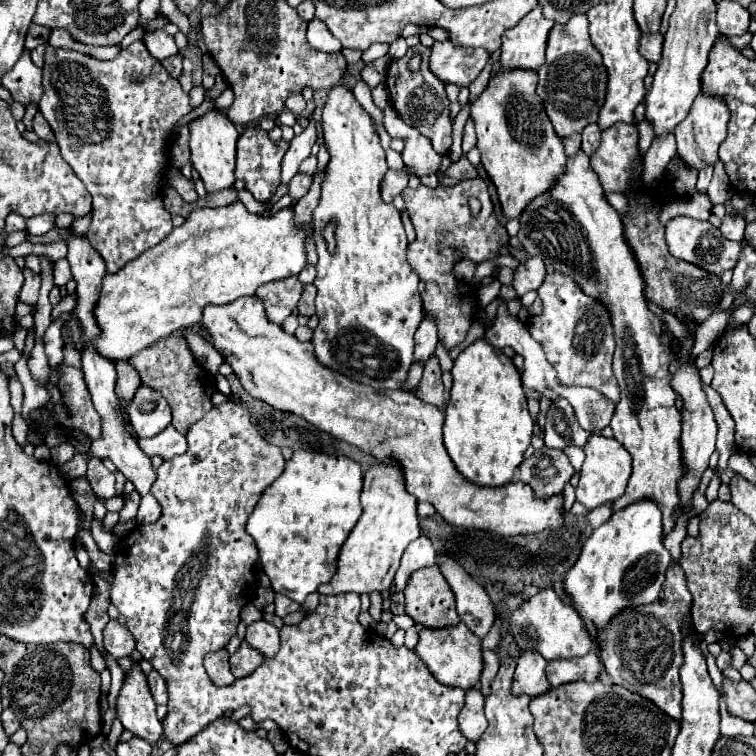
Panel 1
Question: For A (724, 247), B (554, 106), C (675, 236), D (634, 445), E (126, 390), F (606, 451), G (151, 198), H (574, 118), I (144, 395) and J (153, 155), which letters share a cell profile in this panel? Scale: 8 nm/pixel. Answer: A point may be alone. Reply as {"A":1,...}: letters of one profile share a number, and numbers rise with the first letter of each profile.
{"A":1,"B":2,"C":1,"D":3,"E":4,"F":5,"G":6,"H":2,"I":7,"J":6}

